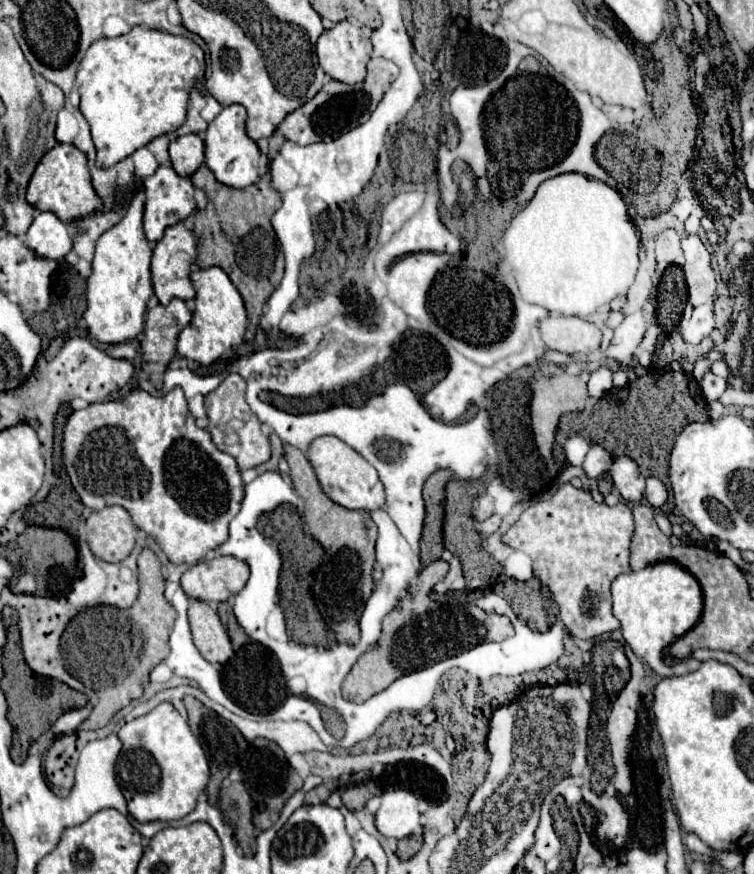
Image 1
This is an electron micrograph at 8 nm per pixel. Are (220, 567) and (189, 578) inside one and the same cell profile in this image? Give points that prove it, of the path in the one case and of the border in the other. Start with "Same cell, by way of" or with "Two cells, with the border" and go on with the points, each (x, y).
Same cell, by way of (194, 572)

